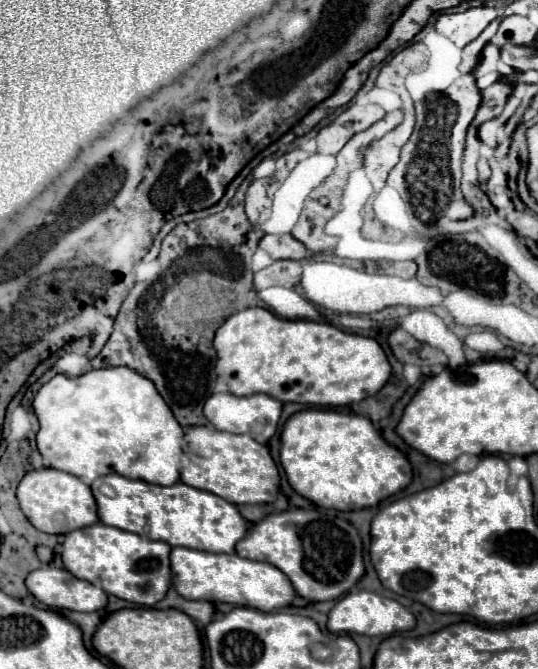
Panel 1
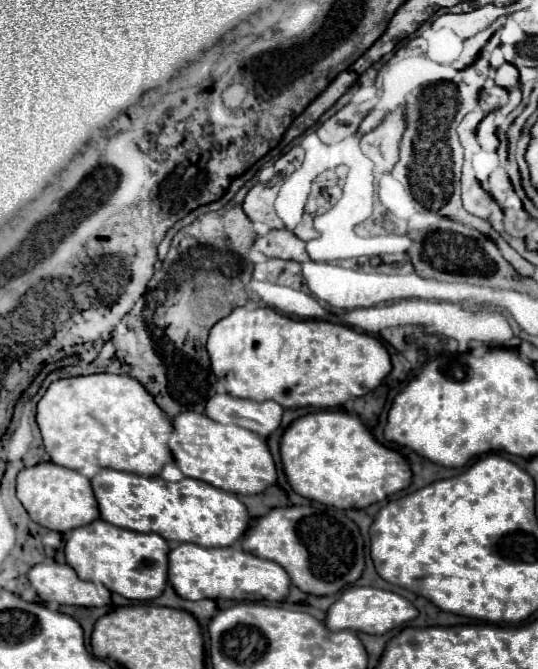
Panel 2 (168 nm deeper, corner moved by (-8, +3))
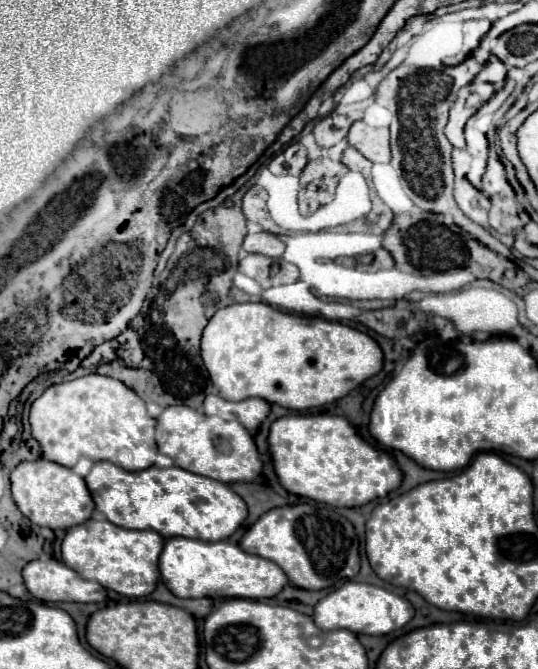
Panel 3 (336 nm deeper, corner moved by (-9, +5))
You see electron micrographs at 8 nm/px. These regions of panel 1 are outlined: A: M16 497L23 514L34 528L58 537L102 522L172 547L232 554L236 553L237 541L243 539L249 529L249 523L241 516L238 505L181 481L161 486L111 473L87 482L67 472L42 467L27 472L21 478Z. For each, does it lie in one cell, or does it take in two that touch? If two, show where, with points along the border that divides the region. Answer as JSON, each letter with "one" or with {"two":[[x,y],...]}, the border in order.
{"A":{"two":[[89,482],[88,484],[96,503],[98,521]]}}

